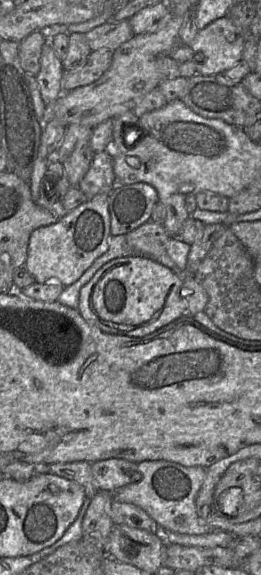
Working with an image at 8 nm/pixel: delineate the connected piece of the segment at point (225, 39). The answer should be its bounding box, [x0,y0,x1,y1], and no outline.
[189,16,244,75]

